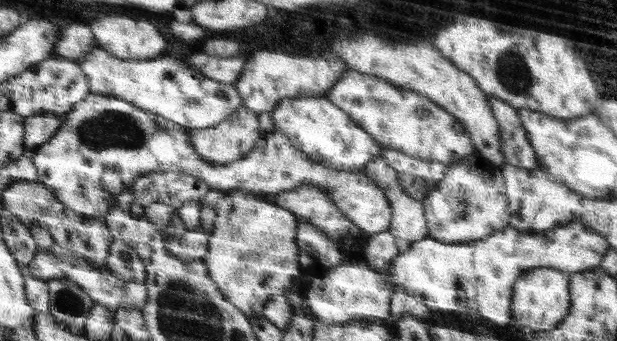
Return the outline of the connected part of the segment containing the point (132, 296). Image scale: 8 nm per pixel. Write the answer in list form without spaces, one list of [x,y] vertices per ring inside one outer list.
[[[59,248],[59,254],[57,254],[57,250],[38,249],[35,253],[35,258],[31,260],[29,267],[27,267],[27,272],[25,271],[24,273],[26,276],[31,275],[46,282],[51,279],[67,278],[81,287],[93,300],[94,304],[99,304],[113,314],[119,311],[123,305],[133,305],[133,307],[139,307],[142,310],[148,298],[145,284],[121,282],[107,268],[95,268],[87,260],[81,260],[79,254],[75,254],[71,250],[67,252],[63,248]]]

